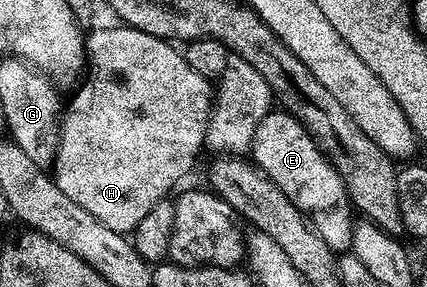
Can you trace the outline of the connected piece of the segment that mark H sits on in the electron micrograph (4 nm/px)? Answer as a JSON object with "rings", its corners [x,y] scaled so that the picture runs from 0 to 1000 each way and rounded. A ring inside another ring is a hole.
{"rings":[[[225,91],[201,115],[194,296],[178,314],[166,366],[159,376],[155,366],[143,404],[138,519],[124,561],[124,624],[131,648],[143,662],[143,676],[171,690],[171,704],[180,704],[180,718],[208,732],[208,746],[218,746],[218,760],[227,760],[227,774],[246,774],[246,787],[255,787],[255,801],[307,815],[330,774],[330,760],[340,760],[340,746],[349,746],[349,732],[358,732],[363,707],[384,693],[393,679],[391,666],[407,641],[424,638],[445,606],[447,582],[454,578],[457,554],[466,544],[466,526],[478,526],[485,429],[494,408],[494,366],[499,359],[499,293],[471,258],[461,258],[461,244],[452,244],[452,230],[443,230],[443,216],[433,216],[426,178],[403,143],[379,139],[358,118],[340,118],[319,98],[276,94],[239,98],[239,91]]]}

